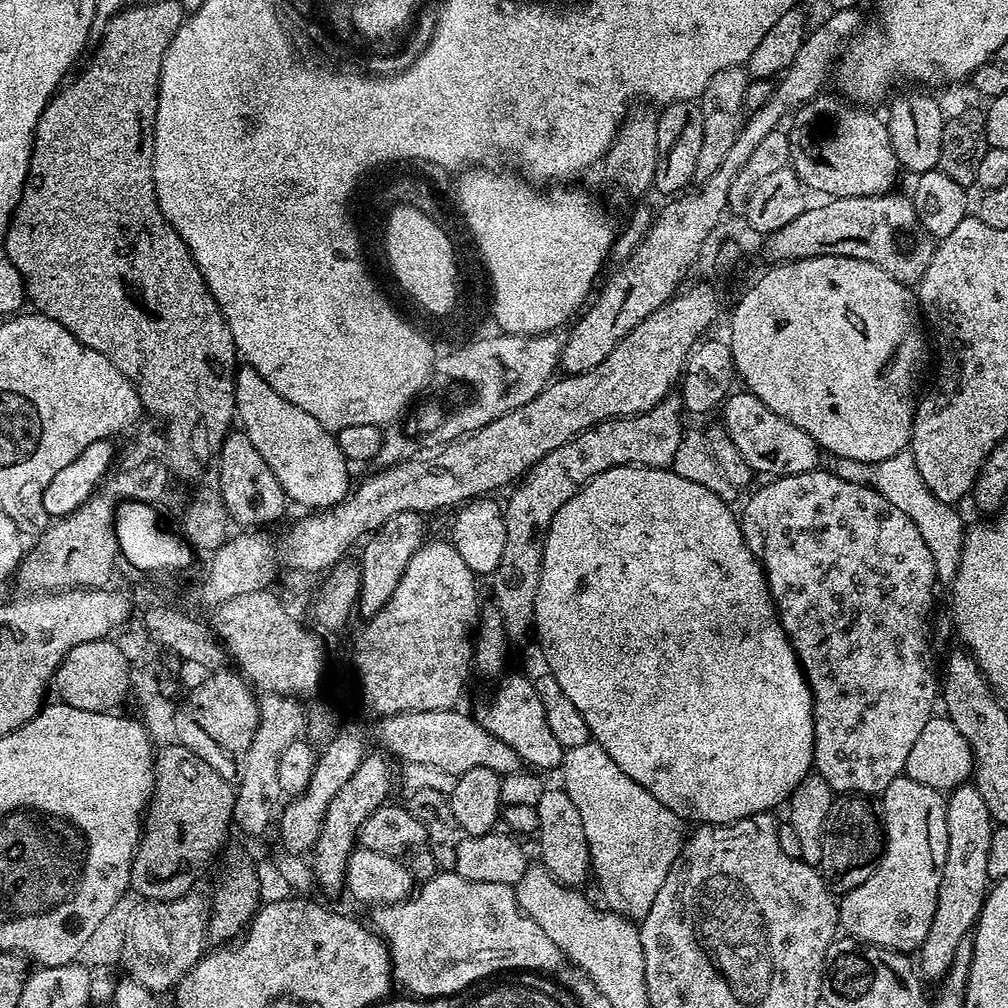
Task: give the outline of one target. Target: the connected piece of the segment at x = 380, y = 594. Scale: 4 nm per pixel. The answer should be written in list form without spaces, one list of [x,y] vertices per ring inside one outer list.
[[[419,512],[394,514],[394,518],[386,518],[386,522],[382,522],[379,530],[371,533],[363,541],[362,547],[359,549],[359,552],[361,551],[360,560],[358,559],[358,567],[360,569],[359,615],[362,614],[364,618],[370,618],[374,614],[378,614],[378,610],[382,610],[382,606],[386,606],[386,602],[390,602],[390,594],[394,594],[394,589],[398,587],[398,582],[402,582],[402,574],[406,574],[406,566],[410,562],[410,558],[414,558],[414,554],[420,549],[420,545],[425,543],[424,520],[425,517]]]

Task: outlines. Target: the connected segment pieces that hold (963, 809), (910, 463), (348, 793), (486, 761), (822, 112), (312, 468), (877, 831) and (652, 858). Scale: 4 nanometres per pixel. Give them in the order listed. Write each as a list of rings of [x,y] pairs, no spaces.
[[[975,783],[960,784],[947,793],[946,866],[942,866],[942,882],[938,885],[934,922],[930,922],[930,930],[918,949],[918,968],[925,981],[943,980],[950,966],[956,962],[956,956],[960,953],[966,937],[976,927],[990,887],[986,861],[990,858],[990,838],[993,831],[994,821],[986,806],[986,798],[982,798]]]
[[[911,451],[899,452],[894,454],[894,458],[886,458],[877,464],[841,459],[837,459],[835,463],[834,471],[837,476],[846,478],[855,484],[867,484],[869,488],[882,494],[882,498],[886,498],[886,502],[894,502],[894,506],[898,506],[898,510],[902,510],[902,514],[907,514],[910,522],[914,522],[914,526],[918,526],[922,538],[926,538],[926,546],[930,546],[930,554],[934,554],[937,577],[945,582],[955,580],[962,562],[966,523],[964,524],[963,518],[956,513],[957,509],[953,505],[942,502],[938,498],[934,498],[934,494],[930,494]]]
[[[369,751],[361,760],[358,770],[350,774],[350,778],[334,794],[330,806],[324,815],[322,826],[318,830],[318,838],[310,849],[310,863],[316,875],[316,883],[328,892],[345,891],[344,879],[346,866],[350,862],[350,854],[358,847],[360,828],[374,814],[376,808],[383,808],[389,803],[392,792],[392,768],[388,765],[389,757],[383,751]]]
[[[461,710],[410,711],[386,716],[377,721],[376,736],[389,754],[401,756],[405,763],[422,764],[458,777],[474,766],[486,766],[499,776],[521,771],[522,761],[506,742],[494,738],[480,725],[479,719],[467,716]]]
[[[821,94],[815,100],[795,109],[792,125],[786,128],[790,142],[790,167],[798,174],[804,187],[813,193],[825,192],[828,198],[837,196],[882,196],[893,191],[898,165],[890,142],[888,125],[875,116],[875,111],[849,102],[839,95]]]
[[[247,366],[237,367],[236,370],[236,420],[242,431],[250,438],[250,442],[254,442],[254,450],[262,454],[266,466],[274,470],[274,478],[282,482],[282,490],[293,505],[305,504],[308,507],[305,509],[323,510],[343,502],[350,491],[350,484],[348,485],[350,461],[344,457],[342,450],[338,450],[335,435],[324,428],[322,422],[318,422],[318,418],[310,418],[310,414],[306,414],[302,406],[286,402],[286,398],[282,398],[282,394],[273,390],[270,382],[266,382],[266,378],[258,374],[258,370]]]
[[[844,794],[832,801],[822,838],[822,875],[833,893],[843,894],[862,886],[884,857],[886,837],[877,813],[876,816],[872,813],[872,803],[859,794]]]
[[[596,741],[569,748],[561,761],[562,789],[576,805],[589,846],[593,877],[598,878],[603,903],[631,920],[641,920],[666,882],[670,866],[686,842],[685,821],[638,786]]]

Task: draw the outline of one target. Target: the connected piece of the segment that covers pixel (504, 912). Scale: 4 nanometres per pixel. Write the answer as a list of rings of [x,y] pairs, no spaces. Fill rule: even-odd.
[[[440,870],[408,899],[373,912],[372,924],[389,946],[395,979],[421,999],[455,997],[475,980],[507,968],[556,972],[566,964],[562,950],[518,906],[515,887],[467,881],[455,870]]]

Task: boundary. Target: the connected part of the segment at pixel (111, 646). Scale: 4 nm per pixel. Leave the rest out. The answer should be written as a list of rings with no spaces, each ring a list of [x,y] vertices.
[[[115,639],[91,640],[71,648],[56,667],[54,688],[61,701],[78,710],[111,712],[119,709],[124,699],[129,699],[133,665],[128,656],[115,644]]]

